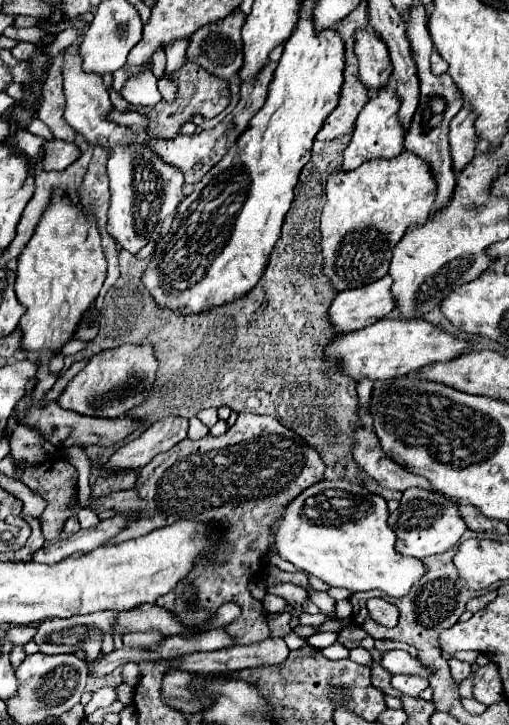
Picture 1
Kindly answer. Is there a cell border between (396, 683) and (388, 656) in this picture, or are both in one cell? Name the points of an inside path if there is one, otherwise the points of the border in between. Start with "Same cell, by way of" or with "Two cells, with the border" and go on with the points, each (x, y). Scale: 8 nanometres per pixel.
Two cells, with the border (392, 676), (398, 674), (420, 675), (421, 677), (425, 677), (425, 679), (430, 680)

